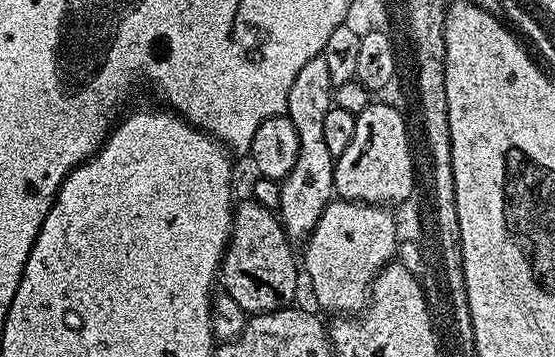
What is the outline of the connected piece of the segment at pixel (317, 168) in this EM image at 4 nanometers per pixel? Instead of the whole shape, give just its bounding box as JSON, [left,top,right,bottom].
[277,55,335,238]

